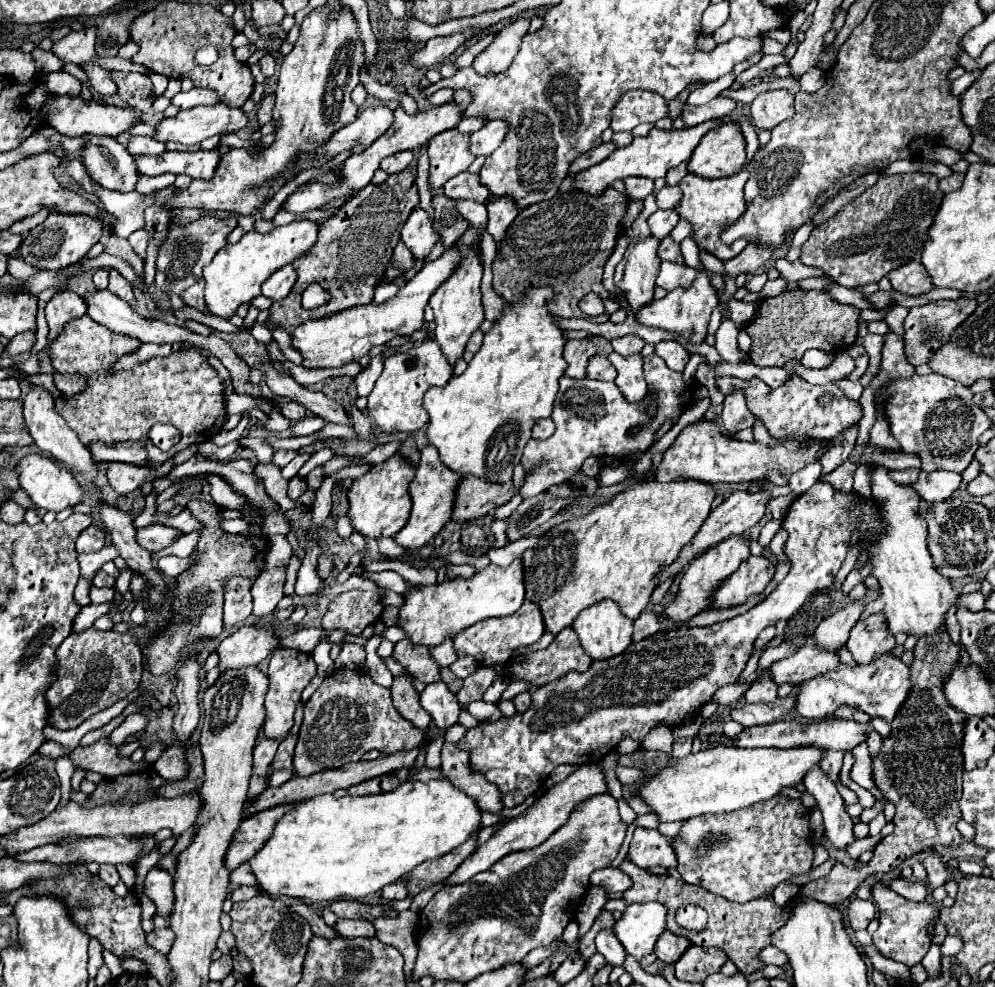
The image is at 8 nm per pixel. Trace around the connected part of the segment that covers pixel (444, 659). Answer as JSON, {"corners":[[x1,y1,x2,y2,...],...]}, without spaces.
{"corners":[[446,639,446,641,444,641,442,645,438,645,438,647,430,647,430,653,432,653,432,657,436,659,436,663,438,663,440,667,448,667,450,663,456,661,456,651,454,651,450,639]]}

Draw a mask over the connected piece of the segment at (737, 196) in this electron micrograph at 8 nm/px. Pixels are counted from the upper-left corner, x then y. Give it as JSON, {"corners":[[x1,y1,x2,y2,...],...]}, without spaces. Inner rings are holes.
{"corners":[[742,169,740,173,736,173,732,177,724,177,724,179,704,179,704,177,688,173,678,183,678,187,682,189,684,195,682,195,680,203,674,207,674,211,680,215,680,219,686,219,692,225,692,239,696,241,696,245,702,251,706,251,722,261,736,257,746,247,746,243,732,243,732,245,720,243,720,231,724,227,728,227,730,223,734,223,742,215,742,211,746,211,746,201,744,201,744,183,746,181,748,181,748,171]]}

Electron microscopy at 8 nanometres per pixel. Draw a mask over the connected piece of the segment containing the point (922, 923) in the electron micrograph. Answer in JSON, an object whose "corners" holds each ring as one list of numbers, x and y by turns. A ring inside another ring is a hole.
{"corners":[[878,881,872,885,872,897,878,905,878,921,879,927,872,935,874,939,874,947,884,955,884,957,890,957,894,961,900,961,908,967,916,965,922,961,922,957,928,953,930,949,930,939,928,939,928,932,926,931,930,919,938,917,938,909,926,901,922,903,914,903,914,901,908,901,904,899,902,895,894,893,886,883],[884,887,884,889,880,889],[932,913,932,917,930,917],[908,925,908,927,906,927]]}

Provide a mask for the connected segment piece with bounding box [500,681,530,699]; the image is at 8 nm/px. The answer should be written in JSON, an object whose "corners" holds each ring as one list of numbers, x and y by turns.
{"corners":[[514,681,514,683,510,683,508,685,508,689,502,693,502,697,500,699,514,699,518,693,524,693,524,691,528,691,530,687,528,687,528,683,520,683,520,681]]}

